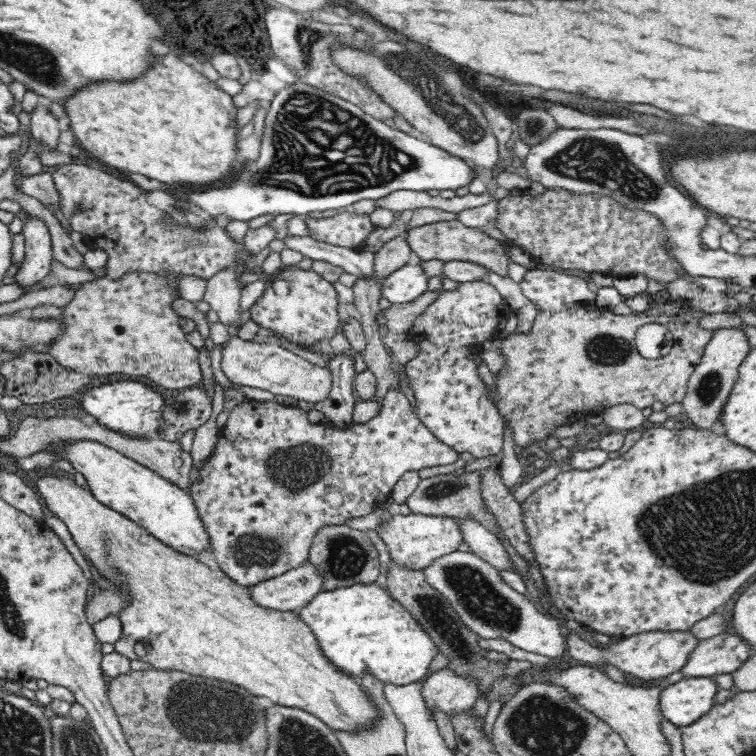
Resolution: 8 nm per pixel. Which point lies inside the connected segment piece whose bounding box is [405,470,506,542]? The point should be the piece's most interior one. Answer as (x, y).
(448, 494)

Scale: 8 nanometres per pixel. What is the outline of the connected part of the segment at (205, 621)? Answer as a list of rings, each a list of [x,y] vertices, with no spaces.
[[[41,472],[32,482],[33,487],[40,492],[41,498],[44,498],[48,508],[52,511],[54,516],[58,516],[64,524],[66,524],[76,546],[80,548],[84,554],[86,561],[91,565],[92,569],[106,576],[108,581],[118,583],[117,574],[124,576],[124,581],[129,587],[129,594],[131,596],[131,605],[128,605],[119,616],[122,621],[123,633],[118,642],[114,643],[115,650],[120,654],[130,658],[131,660],[144,660],[150,662],[154,668],[158,670],[173,670],[185,672],[191,675],[208,677],[219,681],[232,683],[240,686],[241,689],[246,689],[252,696],[266,697],[272,704],[292,707],[295,709],[302,709],[319,718],[324,724],[328,725],[334,732],[344,731],[348,733],[357,733],[358,731],[365,731],[366,729],[373,729],[375,724],[379,721],[381,714],[377,704],[373,702],[367,690],[363,688],[358,678],[354,678],[351,674],[344,672],[338,668],[333,662],[323,653],[319,642],[316,640],[316,635],[313,634],[312,629],[300,618],[297,611],[292,610],[276,610],[274,608],[266,608],[261,604],[256,604],[256,601],[251,597],[251,589],[241,586],[233,582],[222,569],[211,570],[204,563],[194,559],[194,557],[178,552],[175,548],[164,544],[153,535],[150,535],[147,530],[144,530],[138,523],[126,518],[123,514],[104,506],[98,502],[90,490],[86,486],[78,486],[74,481],[68,478],[57,478],[50,472]]]

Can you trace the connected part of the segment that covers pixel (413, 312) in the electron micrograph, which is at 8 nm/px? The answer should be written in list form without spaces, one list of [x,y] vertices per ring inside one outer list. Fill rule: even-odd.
[[[426,290],[414,298],[412,302],[393,304],[391,308],[383,311],[386,317],[386,327],[391,332],[407,334],[414,327],[416,318],[421,316],[438,298],[440,290]]]

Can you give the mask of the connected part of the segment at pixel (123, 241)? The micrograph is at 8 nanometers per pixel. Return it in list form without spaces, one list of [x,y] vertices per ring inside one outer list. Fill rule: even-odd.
[[[81,164],[62,165],[52,174],[62,214],[74,232],[79,232],[90,248],[100,248],[107,254],[104,275],[112,280],[133,272],[154,273],[166,279],[166,287],[180,297],[177,280],[198,277],[208,280],[221,270],[244,270],[249,260],[243,240],[238,242],[224,227],[206,222],[194,228],[180,222],[165,209],[154,206],[131,180]],[[76,208],[87,208],[76,213]]]

